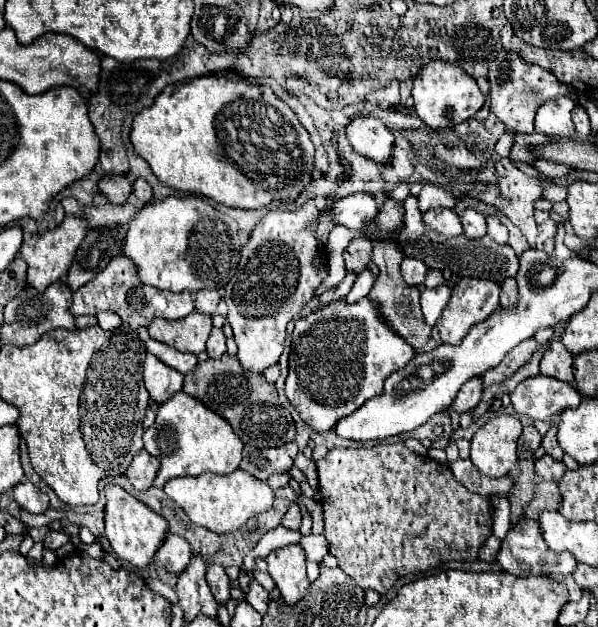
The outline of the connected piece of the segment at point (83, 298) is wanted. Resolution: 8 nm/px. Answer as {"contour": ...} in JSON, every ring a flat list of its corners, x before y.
{"contour":[[126,255,112,257,108,267,100,271,90,283,82,285,82,289,74,291,72,295,72,315,98,315,100,311,114,311,120,315,120,319,130,325,132,329,138,327,148,327,150,319,154,317,164,317,164,319,182,319,194,311,192,303,192,293,190,291,180,291,180,293,170,293,170,291,160,291,156,287,150,287,140,281,138,271,134,261,130,261]]}

